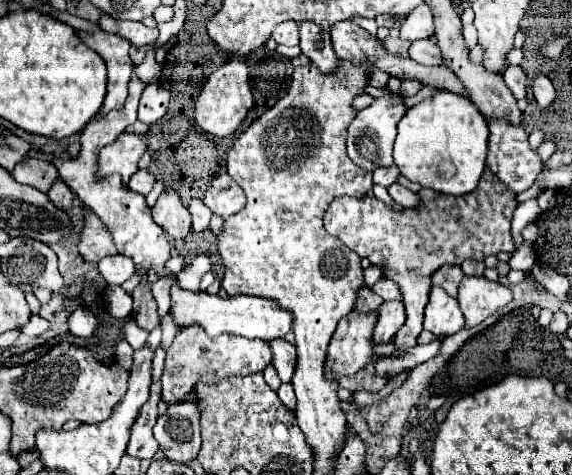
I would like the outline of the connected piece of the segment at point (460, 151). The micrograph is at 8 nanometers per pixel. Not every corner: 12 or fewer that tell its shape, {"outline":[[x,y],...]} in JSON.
{"outline":[[440,90],[398,124],[394,162],[452,196],[476,190],[488,122]]}

